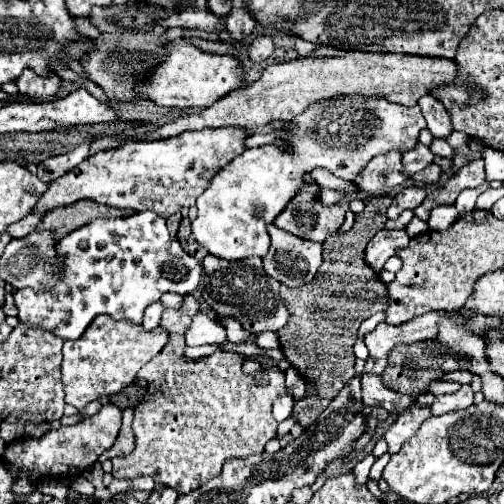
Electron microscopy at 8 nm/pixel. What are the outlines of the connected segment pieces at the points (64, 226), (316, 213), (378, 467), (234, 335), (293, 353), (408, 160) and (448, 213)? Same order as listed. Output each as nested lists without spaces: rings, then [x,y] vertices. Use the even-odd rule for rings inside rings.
[[[77,201],[69,207],[59,207],[49,211],[45,217],[41,217],[41,223],[37,231],[55,231],[57,239],[65,237],[69,231],[75,231],[77,227],[83,227],[91,219],[97,217],[127,217],[131,211],[125,209],[113,209],[107,205],[99,205],[95,201]]]
[[[307,183],[305,189],[289,201],[285,211],[275,219],[275,225],[301,239],[323,243],[343,225],[345,211],[339,205],[323,207],[317,201],[317,183]]]
[[[385,453],[381,459],[377,459],[377,461],[373,463],[369,479],[373,479],[373,481],[381,481],[381,475],[383,475],[383,469],[385,469],[385,465],[387,465],[387,463],[389,463],[389,455]]]
[[[221,317],[225,323],[227,323],[227,339],[233,341],[233,343],[239,343],[243,339],[249,339],[249,335],[241,329],[241,323],[235,321],[235,319],[229,319],[229,317]]]
[[[391,197],[369,199],[365,209],[355,215],[353,229],[347,233],[339,233],[335,239],[329,241],[329,245],[323,245],[323,265],[319,267],[313,283],[299,289],[281,287],[281,299],[291,317],[287,321],[287,327],[277,331],[279,345],[291,367],[295,367],[305,381],[317,387],[315,393],[305,395],[293,407],[291,415],[301,427],[309,427],[327,407],[317,405],[317,401],[331,401],[344,384],[355,376],[353,343],[357,341],[357,329],[361,321],[377,311],[387,309],[385,283],[381,283],[379,275],[365,263],[365,247],[369,239],[385,227],[383,215],[389,205]]]
[[[419,145],[419,147],[415,147],[415,151],[403,153],[403,171],[407,175],[413,175],[417,171],[423,171],[429,163],[435,163],[433,159],[435,159],[435,155],[431,153],[431,149],[427,149],[425,145]]]
[[[439,205],[431,211],[429,227],[435,231],[443,231],[443,229],[451,227],[457,221],[457,217],[459,217],[459,213],[457,213],[455,205]]]

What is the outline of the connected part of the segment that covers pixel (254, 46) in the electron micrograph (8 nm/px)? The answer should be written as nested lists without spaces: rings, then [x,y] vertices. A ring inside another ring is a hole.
[[[259,35],[251,45],[247,45],[247,55],[255,63],[261,63],[267,57],[271,57],[273,51],[275,51],[275,45],[273,45],[271,37],[265,37],[265,35]]]

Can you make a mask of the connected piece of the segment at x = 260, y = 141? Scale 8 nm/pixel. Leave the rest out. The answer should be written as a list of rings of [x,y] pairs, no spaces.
[[[249,133],[245,139],[245,147],[261,147],[265,143],[275,143],[277,139],[273,135],[263,135],[263,133]]]

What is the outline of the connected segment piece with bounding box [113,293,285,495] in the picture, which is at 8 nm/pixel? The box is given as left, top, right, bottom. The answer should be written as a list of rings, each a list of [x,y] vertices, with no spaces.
[[[165,293],[161,297],[161,305],[165,307],[165,311],[161,315],[159,327],[165,329],[171,339],[161,349],[161,353],[153,357],[147,365],[143,365],[137,373],[136,379],[149,381],[149,389],[143,401],[135,407],[135,451],[127,457],[113,459],[113,477],[133,479],[139,475],[149,475],[155,483],[171,487],[179,495],[187,495],[189,491],[195,491],[199,485],[205,485],[209,479],[217,477],[225,459],[245,459],[245,455],[261,453],[267,441],[275,437],[277,421],[271,415],[271,405],[285,389],[285,375],[275,369],[259,369],[253,375],[245,375],[241,371],[243,355],[239,353],[217,351],[199,361],[187,361],[183,357],[183,333],[191,325],[191,317],[181,311],[181,303],[183,295],[177,293]]]

